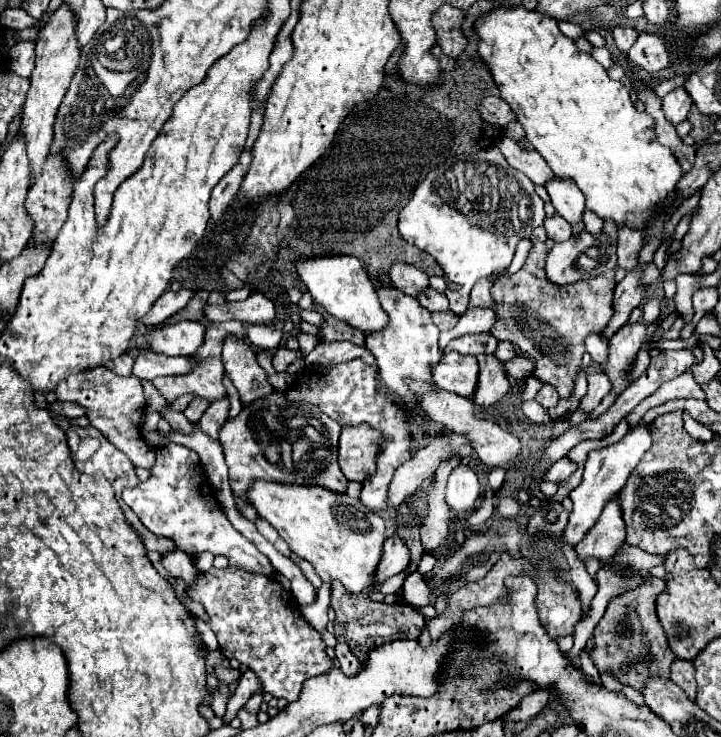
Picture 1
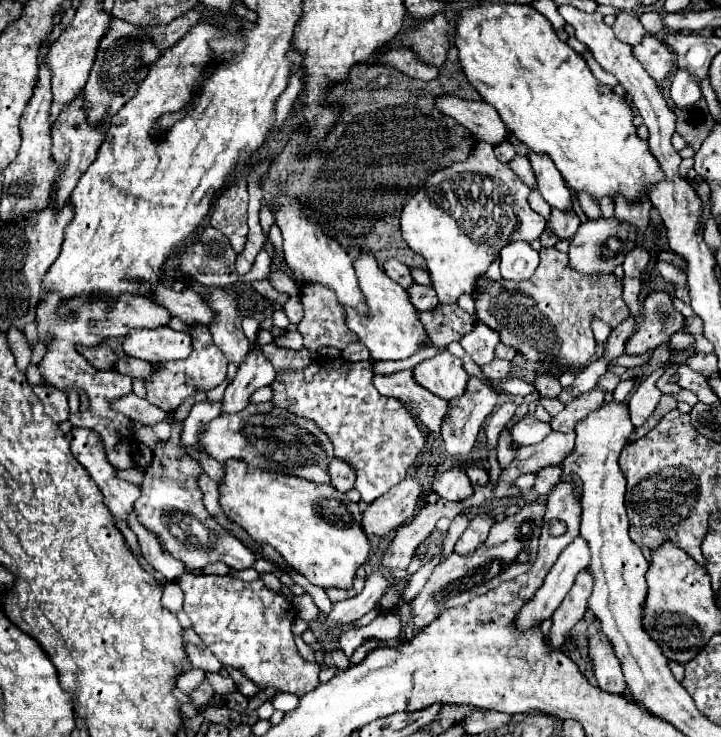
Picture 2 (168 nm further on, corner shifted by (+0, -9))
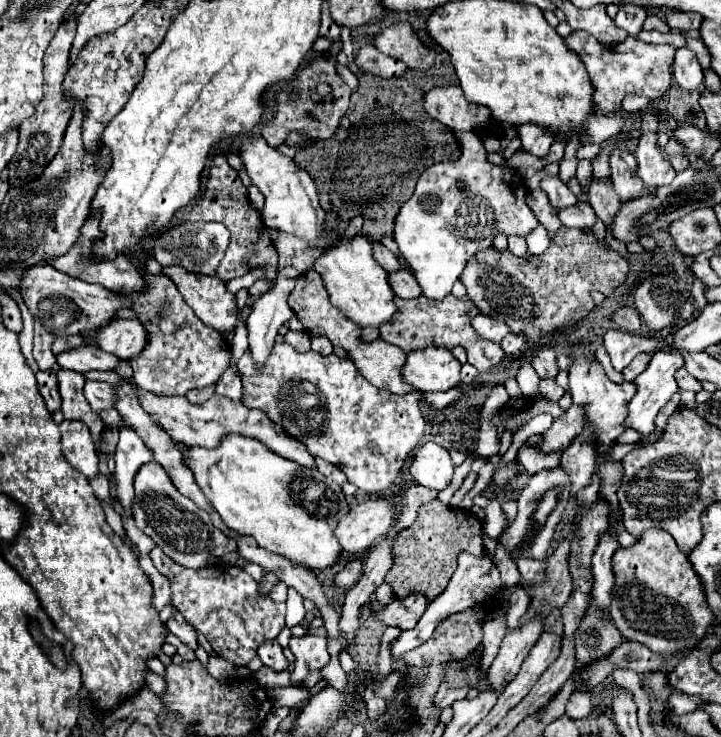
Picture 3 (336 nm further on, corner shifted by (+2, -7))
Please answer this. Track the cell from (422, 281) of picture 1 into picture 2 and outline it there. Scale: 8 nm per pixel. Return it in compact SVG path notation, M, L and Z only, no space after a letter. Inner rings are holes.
M387 260L387 262L383 264L383 270L385 270L385 274L387 274L391 280L395 280L397 284L401 284L403 288L409 288L409 284L413 282L409 268L407 268L405 264L401 264L399 260Z

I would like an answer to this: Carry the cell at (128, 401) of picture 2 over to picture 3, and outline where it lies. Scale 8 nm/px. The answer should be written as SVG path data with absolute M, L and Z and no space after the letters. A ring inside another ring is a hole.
M87 380L85 382L85 398L91 404L93 412L103 412L115 406L117 402L117 390L107 384L107 382L95 382L95 380Z

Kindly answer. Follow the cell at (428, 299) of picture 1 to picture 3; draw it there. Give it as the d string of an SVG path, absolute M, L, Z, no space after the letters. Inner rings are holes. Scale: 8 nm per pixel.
M399 270L397 274L389 274L389 282L393 284L393 292L399 296L399 298L405 298L405 300L411 300L411 298L419 298L423 292L421 292L421 286L417 284L415 276L409 274L409 270Z

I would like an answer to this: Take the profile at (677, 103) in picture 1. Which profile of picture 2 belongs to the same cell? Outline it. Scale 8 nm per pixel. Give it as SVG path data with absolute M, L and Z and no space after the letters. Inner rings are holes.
M677 68L671 82L671 100L677 108L685 108L695 104L701 98L701 88L697 80L685 72L685 68Z

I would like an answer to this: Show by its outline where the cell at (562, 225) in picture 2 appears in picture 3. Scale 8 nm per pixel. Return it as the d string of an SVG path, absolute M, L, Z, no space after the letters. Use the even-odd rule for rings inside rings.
M547 176L541 180L541 190L547 194L549 204L555 208L555 212L571 208L577 204L577 196L559 180L559 176Z

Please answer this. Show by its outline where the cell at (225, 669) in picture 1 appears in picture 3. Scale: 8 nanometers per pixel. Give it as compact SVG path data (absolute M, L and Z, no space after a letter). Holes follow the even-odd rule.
M175 612L169 620L167 620L167 628L169 628L169 632L171 634L175 634L185 646L189 646L191 650L195 650L197 646L199 646L199 642L197 642L197 632L185 622L185 618L179 614L179 612Z

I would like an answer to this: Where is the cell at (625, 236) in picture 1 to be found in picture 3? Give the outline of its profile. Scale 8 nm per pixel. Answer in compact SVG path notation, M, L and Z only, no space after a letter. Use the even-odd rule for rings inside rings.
M615 148L609 164L611 164L611 186L615 194L621 198L621 202L639 198L639 194L643 192L643 182L641 178L637 178L637 162L633 154Z

